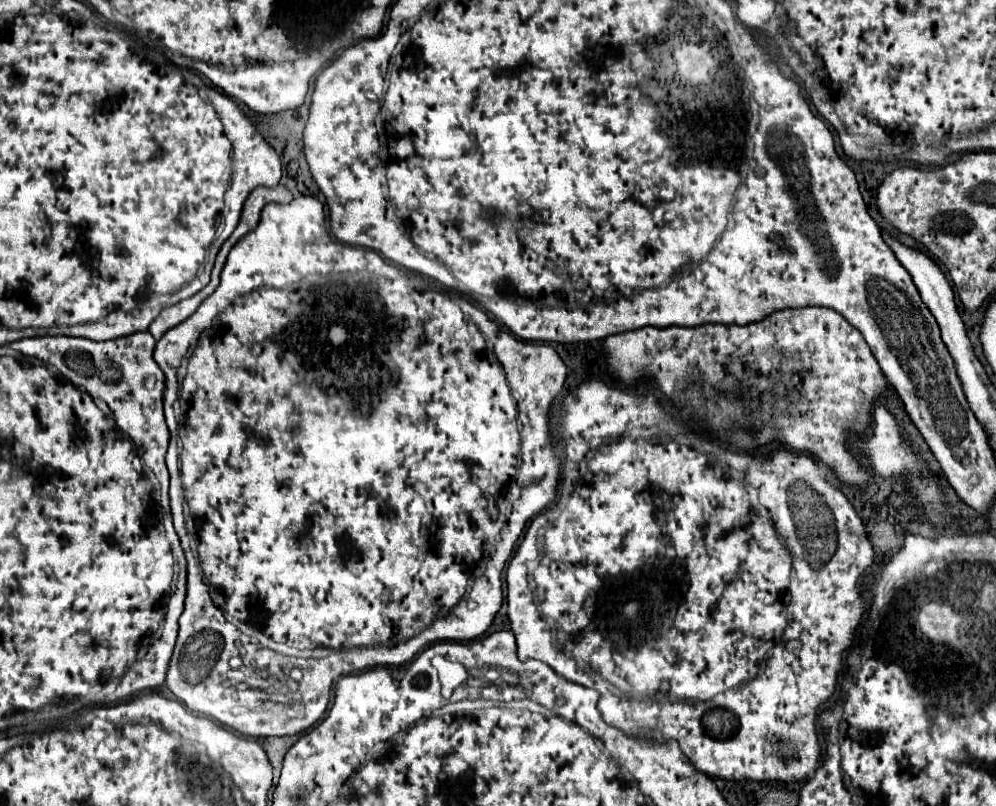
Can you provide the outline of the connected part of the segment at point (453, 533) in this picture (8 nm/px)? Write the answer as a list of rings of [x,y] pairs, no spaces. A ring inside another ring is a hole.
[[[300,196],[300,198],[294,198],[290,204],[266,204],[264,210],[262,210],[262,216],[260,216],[260,224],[258,224],[252,232],[248,232],[248,234],[230,250],[228,260],[226,260],[226,266],[224,266],[222,276],[220,276],[218,288],[198,306],[198,310],[196,310],[190,318],[186,318],[186,320],[180,322],[178,326],[170,328],[170,330],[158,340],[158,344],[156,344],[156,348],[154,348],[154,360],[156,360],[156,364],[160,366],[160,370],[162,370],[164,376],[166,376],[166,390],[164,390],[163,394],[163,405],[166,424],[170,431],[169,446],[165,458],[170,475],[170,509],[176,534],[179,536],[184,554],[186,554],[186,560],[188,560],[188,584],[186,584],[186,586],[188,586],[188,592],[186,592],[186,606],[184,606],[184,612],[182,612],[182,616],[180,616],[180,632],[178,632],[178,640],[176,640],[174,654],[172,654],[172,660],[170,660],[170,668],[168,668],[168,674],[166,674],[166,686],[172,690],[170,696],[171,700],[176,700],[176,702],[180,700],[180,704],[182,704],[184,708],[190,710],[190,712],[210,716],[210,718],[218,720],[220,724],[224,724],[225,727],[244,735],[244,737],[283,737],[288,736],[288,734],[300,734],[300,732],[308,730],[310,726],[314,726],[314,724],[322,718],[322,714],[324,714],[324,710],[326,710],[326,706],[328,706],[328,700],[330,700],[330,684],[332,684],[332,688],[340,679],[340,676],[346,676],[346,674],[352,674],[352,672],[364,672],[364,670],[370,670],[370,668],[376,668],[376,666],[402,666],[402,664],[410,662],[410,660],[412,660],[420,650],[424,650],[428,644],[434,644],[434,642],[438,642],[438,640],[468,642],[468,640],[480,638],[480,636],[490,628],[494,616],[498,614],[498,610],[500,610],[500,606],[502,606],[502,600],[504,600],[504,598],[502,598],[502,580],[500,580],[500,576],[502,576],[502,570],[504,570],[506,562],[512,558],[512,550],[514,550],[516,540],[520,538],[520,534],[522,534],[526,522],[528,522],[530,518],[534,518],[536,514],[540,514],[540,512],[554,500],[554,496],[556,496],[560,460],[558,460],[558,456],[556,456],[556,452],[554,452],[554,446],[552,446],[552,436],[550,436],[548,420],[550,420],[550,406],[552,406],[552,400],[560,394],[560,390],[562,390],[562,386],[564,386],[564,380],[566,380],[566,366],[564,366],[564,362],[560,360],[560,356],[556,354],[554,347],[545,342],[528,342],[512,338],[512,334],[504,332],[504,330],[502,330],[494,320],[490,320],[482,310],[474,308],[466,298],[460,296],[460,306],[462,306],[462,308],[464,308],[464,306],[470,306],[470,308],[464,308],[464,312],[462,312],[462,308],[460,308],[448,294],[442,294],[442,292],[432,290],[432,288],[424,282],[424,278],[422,278],[420,274],[414,274],[414,272],[408,272],[408,270],[398,268],[402,274],[400,274],[398,278],[394,278],[394,280],[388,280],[388,278],[376,278],[376,276],[370,276],[370,274],[366,274],[366,272],[360,272],[360,268],[364,268],[366,272],[380,272],[380,276],[392,276],[392,272],[396,272],[396,268],[390,266],[386,260],[382,260],[374,250],[344,246],[344,244],[332,240],[332,238],[328,236],[328,232],[326,232],[326,226],[324,226],[322,204],[320,204],[316,198],[312,198],[312,196]],[[308,274],[328,274],[328,276],[304,278],[304,276],[308,276]],[[258,286],[272,286],[272,288],[260,288],[260,290],[256,290],[254,294],[250,294],[250,300],[254,298],[250,306],[248,306],[248,304],[244,304],[244,306],[238,306],[238,304],[228,306],[236,296],[244,296],[244,294],[252,292],[252,288],[258,288]],[[187,352],[188,364],[186,364],[186,374],[184,374],[184,378],[182,378],[182,382],[180,382],[179,400],[179,383],[178,380],[176,380],[176,370],[178,370],[178,366],[181,365],[182,356]],[[518,454],[520,454],[520,458],[522,458],[520,478],[518,478],[518,484],[520,484],[522,492],[520,492],[520,498],[516,498],[516,500],[512,502],[512,508],[506,508],[506,510],[504,510],[504,508],[500,506],[500,500],[502,500],[502,494],[504,494],[506,484],[510,484],[510,480],[516,476]],[[188,510],[190,510],[190,514],[194,516],[194,526],[196,526],[196,536],[198,536],[198,540],[195,536],[188,536],[187,528],[192,528],[192,516],[190,516],[190,520],[188,520]],[[220,608],[222,608],[226,614],[230,614],[232,618],[236,618],[236,620],[228,622],[228,620],[224,618],[224,612],[220,612]],[[240,631],[254,639],[254,644],[256,644],[254,648],[264,648],[264,650],[272,650],[272,652],[280,653],[282,656],[288,656],[288,658],[298,658],[300,664],[298,664],[296,668],[290,670],[290,678],[292,678],[292,680],[288,678],[288,670],[280,666],[280,670],[284,670],[284,672],[278,672],[278,674],[282,674],[282,676],[278,676],[280,680],[278,680],[278,686],[276,686],[276,688],[274,688],[274,682],[272,682],[272,676],[270,676],[272,672],[268,672],[268,670],[266,670],[266,684],[248,684],[248,688],[256,688],[256,690],[238,690],[238,688],[234,688],[232,684],[228,684],[228,678],[224,676],[226,670],[228,670],[228,658],[220,658],[220,654],[230,654],[230,658],[232,658],[234,654],[238,654]]]

